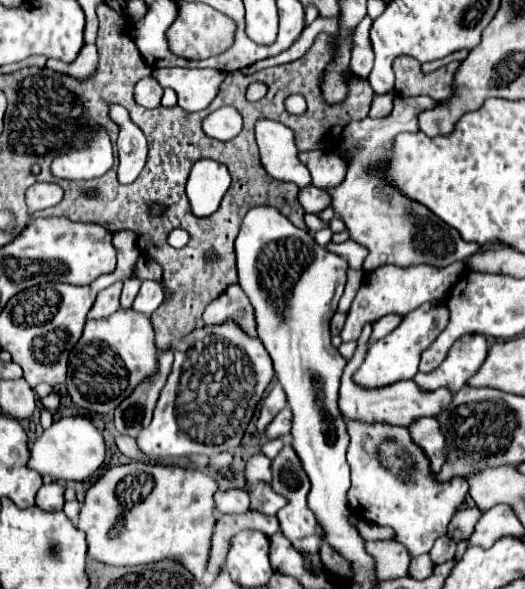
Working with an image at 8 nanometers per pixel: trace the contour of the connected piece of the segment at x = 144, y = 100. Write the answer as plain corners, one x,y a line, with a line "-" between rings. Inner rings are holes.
146,76
136,84
134,96
136,96
136,102
144,108
158,108
162,98
162,86
152,76

